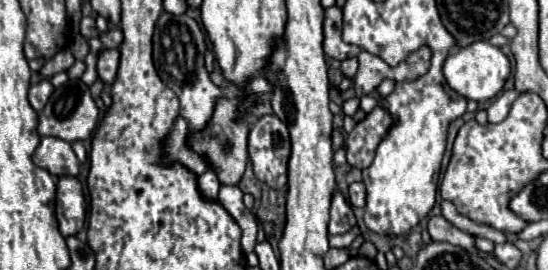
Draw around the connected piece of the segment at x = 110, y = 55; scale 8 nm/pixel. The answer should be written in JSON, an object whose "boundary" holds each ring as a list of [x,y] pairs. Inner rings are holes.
{"boundary":[[[104,50],[98,56],[98,76],[102,82],[112,84],[116,80],[116,72],[118,72],[118,64],[120,64],[120,50]]]}

